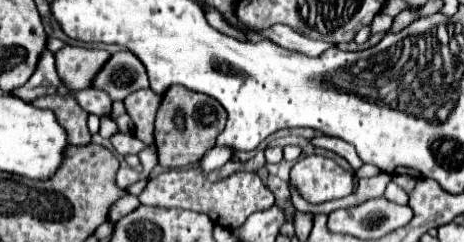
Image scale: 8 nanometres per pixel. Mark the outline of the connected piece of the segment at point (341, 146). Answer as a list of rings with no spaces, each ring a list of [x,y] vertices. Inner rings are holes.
[[[321,135],[321,137],[315,137],[315,139],[313,139],[313,145],[315,145],[315,147],[329,149],[329,151],[333,151],[333,153],[337,153],[337,155],[345,157],[353,169],[359,169],[359,167],[363,165],[363,161],[359,159],[359,155],[357,155],[355,147],[353,147],[353,145],[349,145],[349,143],[345,143],[343,139],[329,137],[329,135]]]

